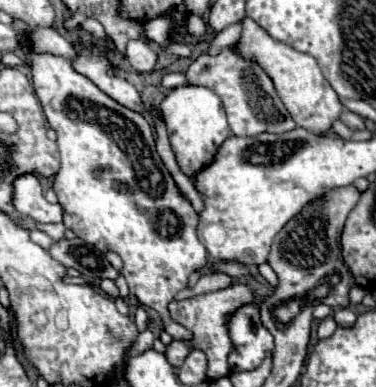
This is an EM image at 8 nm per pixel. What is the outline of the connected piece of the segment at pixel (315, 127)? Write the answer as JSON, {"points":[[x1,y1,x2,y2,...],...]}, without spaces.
{"points":[[248,16,242,20,242,28,244,30,238,40,238,48,242,48,242,52,246,52,246,56,250,56,252,60,258,60,258,64,262,64,262,68,266,68,266,74,274,80,274,86,278,88,278,96,286,104,294,122,312,134,326,134,332,128,334,120,340,118,344,106,340,104,340,98,332,90,328,80,322,76,316,60,310,54,298,52,282,42,276,42,268,32,264,32]]}

